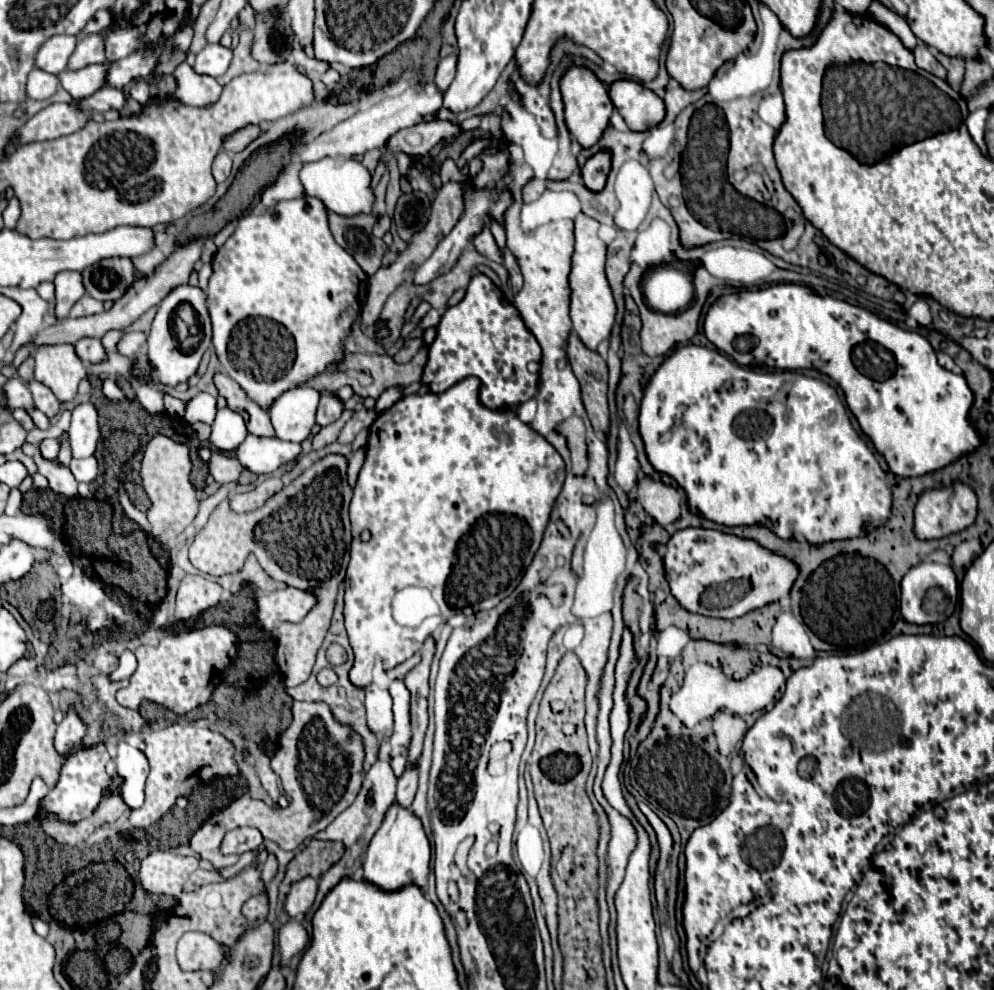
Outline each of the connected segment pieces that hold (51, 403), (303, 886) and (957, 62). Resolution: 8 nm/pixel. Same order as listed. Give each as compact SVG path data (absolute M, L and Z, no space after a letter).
M30 381L30 389L32 389L32 393L34 393L34 403L36 403L36 407L38 407L46 417L56 417L58 411L60 411L60 401L54 397L54 393L52 393L46 385L42 385L42 383L38 383L38 381Z
M304 877L302 881L292 883L292 887L286 895L286 901L284 901L284 911L290 917L304 915L312 907L316 891L318 891L318 881L312 877Z
M948 57L948 83L960 83L964 75L964 61L958 57Z

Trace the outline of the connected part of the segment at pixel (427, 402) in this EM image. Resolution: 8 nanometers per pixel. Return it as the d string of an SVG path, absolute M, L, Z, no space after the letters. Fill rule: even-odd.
M466 377L460 383L452 385L450 389L446 389L444 393L438 393L438 395L436 393L426 393L426 395L402 397L388 411L380 413L370 427L370 439L368 439L368 445L366 445L366 461L364 461L364 467L360 471L358 483L354 487L354 497L350 501L352 542L350 545L350 563L348 563L348 571L346 571L346 595L344 595L346 631L348 631L348 637L350 637L350 647L354 651L354 665L350 669L350 681L352 681L354 687L364 689L366 685L370 685L376 661L386 671L404 663L408 657L412 657L422 647L424 639L428 635L432 635L432 631L442 621L446 621L450 615L454 615L454 613L472 615L472 613L478 613L482 609L496 607L500 603L500 599L506 597L520 583L520 577L522 577L524 569L528 567L532 555L536 553L536 549L542 541L542 533L544 533L544 527L548 523L552 505L554 505L554 501L556 501L556 497L562 489L562 483L564 483L562 457L542 435L538 435L536 431L532 431L532 427L522 423L516 417L514 411L510 411L510 409L492 411L492 409L484 407L478 399L478 389L480 389L480 381L476 377ZM362 531L370 531L368 541L362 541ZM422 591L432 593L432 599L438 605L438 615L426 617L416 627L400 625L394 617L398 617L398 611L414 609L414 601L422 597Z

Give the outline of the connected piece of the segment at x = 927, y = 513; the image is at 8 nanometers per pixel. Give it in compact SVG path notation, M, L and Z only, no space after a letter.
M954 483L952 487L946 489L938 489L938 491L926 491L920 495L918 503L916 503L916 517L914 517L914 533L918 539L944 539L950 537L954 533L964 531L966 527L970 527L976 521L976 495L974 491L964 485L964 483Z

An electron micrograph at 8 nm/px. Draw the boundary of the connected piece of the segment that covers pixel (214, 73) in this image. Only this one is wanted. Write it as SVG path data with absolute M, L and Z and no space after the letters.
M206 45L198 55L194 63L194 71L198 75L210 75L210 77L220 77L226 73L232 61L232 51L222 47L222 45Z

